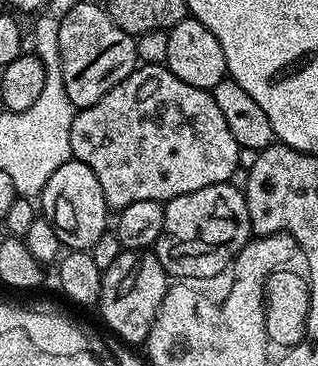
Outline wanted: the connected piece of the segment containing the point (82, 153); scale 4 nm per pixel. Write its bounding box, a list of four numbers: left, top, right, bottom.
[71,63,240,209]

